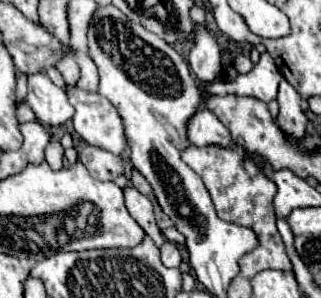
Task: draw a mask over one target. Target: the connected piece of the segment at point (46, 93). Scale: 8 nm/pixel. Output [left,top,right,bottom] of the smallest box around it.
[27,75,73,127]

